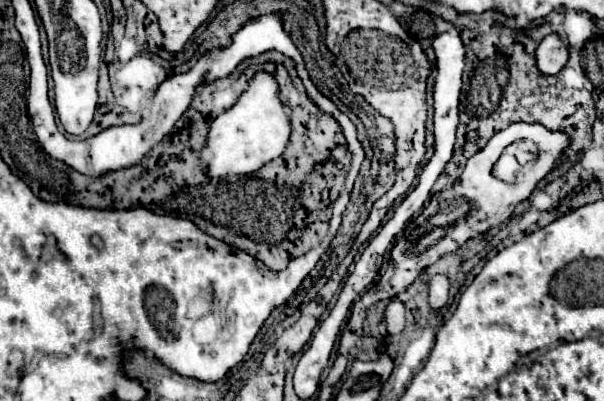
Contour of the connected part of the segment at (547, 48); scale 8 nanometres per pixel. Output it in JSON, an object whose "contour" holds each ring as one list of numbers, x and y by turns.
{"contour":[[551,33,539,43,535,55,537,55,537,67,543,75,557,75,569,59,569,49,559,37,559,33]]}

